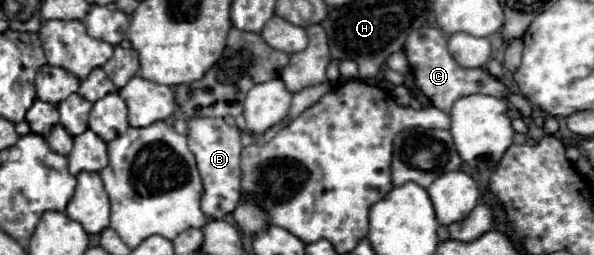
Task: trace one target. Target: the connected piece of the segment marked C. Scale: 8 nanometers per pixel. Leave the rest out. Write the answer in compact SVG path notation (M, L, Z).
M438 28L412 30L412 34L408 34L408 42L404 44L404 52L408 56L408 62L410 62L412 74L416 78L416 84L432 100L432 104L436 108L450 114L452 104L462 96L470 96L470 94L488 94L488 96L496 96L496 98L506 96L508 90L504 88L504 84L498 78L490 76L482 68L462 68L462 66L458 66L454 62L454 58L450 56L446 46L448 46L448 40Z

